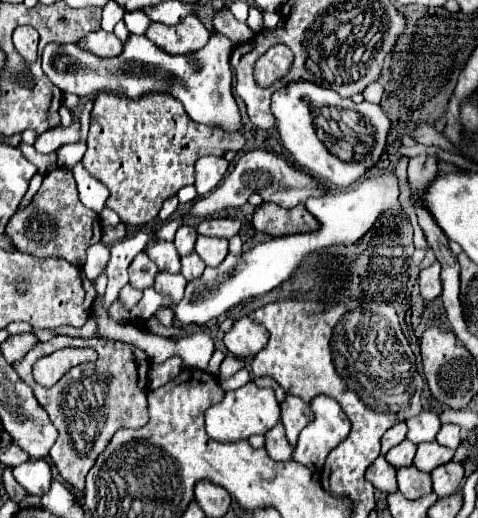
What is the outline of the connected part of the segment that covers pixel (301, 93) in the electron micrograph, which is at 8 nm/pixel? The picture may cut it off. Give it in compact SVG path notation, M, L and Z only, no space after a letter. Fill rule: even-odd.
M308 80L288 82L284 88L276 90L272 94L270 110L276 118L276 128L280 132L280 140L284 144L284 148L296 158L296 162L300 166L310 168L314 174L330 180L338 188L348 188L362 174L366 174L370 166L374 166L378 162L378 158L386 146L386 136L390 130L390 120L380 104L370 104L370 102L354 104L350 98L340 98L334 90L322 88L322 86L308 82ZM320 106L336 106L336 108L348 106L348 110L356 110L358 114L368 118L368 122L372 122L372 126L376 126L376 146L372 146L372 154L368 154L368 158L364 158L364 162L340 162L340 158L336 158L334 154L328 154L328 150L324 150L324 144L320 138L316 138L316 128L312 126L312 114L316 114L316 110L320 110Z

